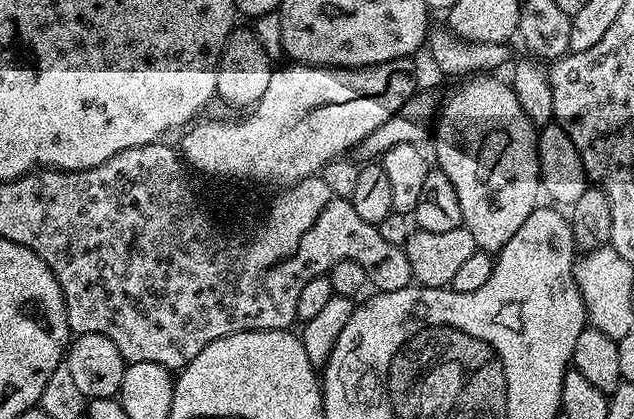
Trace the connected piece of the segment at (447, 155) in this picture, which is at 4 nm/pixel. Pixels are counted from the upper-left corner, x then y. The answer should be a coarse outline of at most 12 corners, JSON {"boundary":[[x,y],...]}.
{"boundary":[[475,74],[434,124],[477,249],[538,207],[537,129],[511,83]]}

